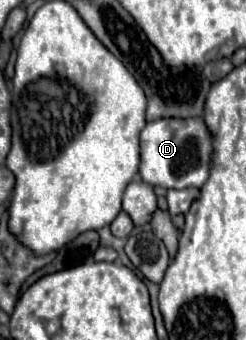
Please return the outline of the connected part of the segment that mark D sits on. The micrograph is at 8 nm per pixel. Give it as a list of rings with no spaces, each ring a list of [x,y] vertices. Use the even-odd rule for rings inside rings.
[[[161,118],[147,122],[141,132],[141,168],[143,182],[161,188],[201,188],[209,176],[211,136],[201,118],[181,122],[177,118]]]

